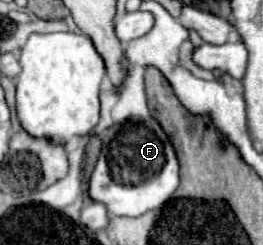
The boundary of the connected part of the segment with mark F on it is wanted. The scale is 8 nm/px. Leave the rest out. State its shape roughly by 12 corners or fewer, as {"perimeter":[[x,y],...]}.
{"perimeter":[[154,118],[114,124],[90,176],[112,216],[142,216],[178,188]]}

